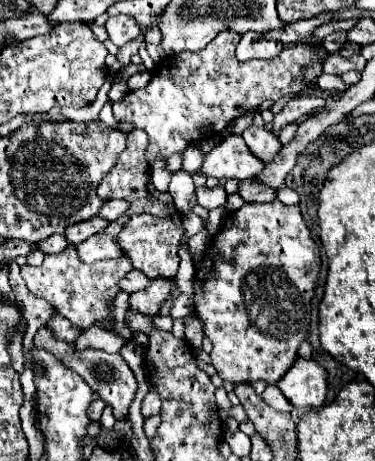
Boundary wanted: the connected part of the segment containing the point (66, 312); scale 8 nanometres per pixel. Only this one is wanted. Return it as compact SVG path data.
M68 245L62 253L46 255L44 263L40 267L24 265L22 277L26 281L26 287L36 297L44 297L60 315L64 315L68 321L74 321L74 325L92 327L94 323L110 323L112 321L112 309L110 303L120 293L118 281L124 279L126 273L130 273L134 267L128 263L128 259L104 259L96 261L94 265L88 265L76 257L76 247Z

